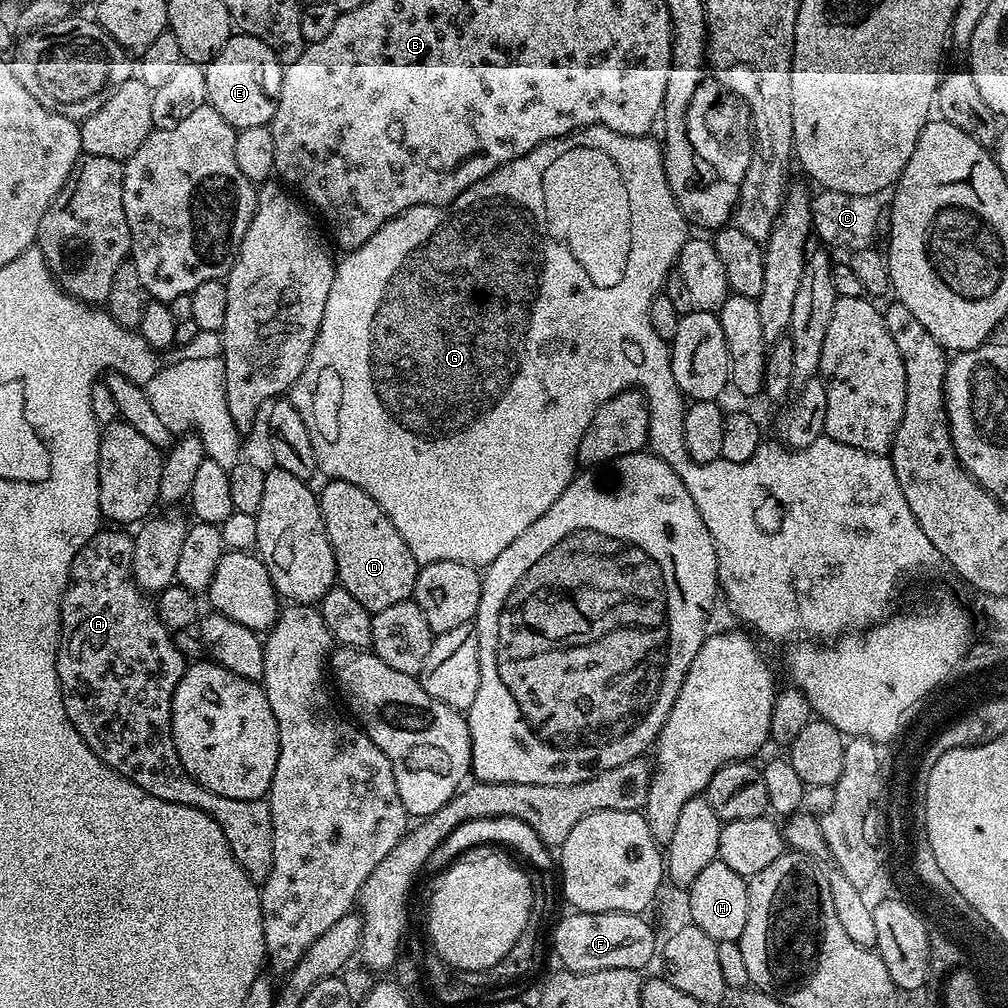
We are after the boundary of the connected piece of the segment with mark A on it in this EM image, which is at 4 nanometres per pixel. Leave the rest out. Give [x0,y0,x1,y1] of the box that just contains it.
[56,530,274,886]

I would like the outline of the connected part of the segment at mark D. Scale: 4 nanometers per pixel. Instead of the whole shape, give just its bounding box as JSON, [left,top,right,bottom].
[319,479,418,613]

